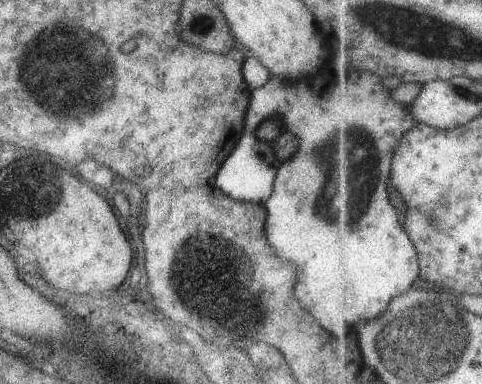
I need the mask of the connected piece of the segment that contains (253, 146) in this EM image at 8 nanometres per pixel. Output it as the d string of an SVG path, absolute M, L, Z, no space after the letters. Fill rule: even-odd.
M254 132L242 133L231 153L227 155L227 159L223 161L221 169L217 171L215 185L233 200L262 204L272 191L278 164L269 143L259 141Z

